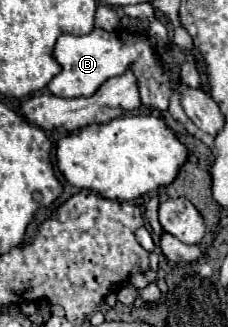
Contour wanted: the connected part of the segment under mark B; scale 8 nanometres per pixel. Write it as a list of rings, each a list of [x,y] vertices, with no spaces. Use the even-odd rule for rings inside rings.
[[[94,28],[86,36],[62,34],[56,42],[54,58],[62,64],[62,72],[50,80],[48,88],[58,98],[88,98],[98,90],[98,86],[102,86],[102,82],[106,82],[106,78],[120,76],[126,70],[134,70],[134,76],[138,78],[138,92],[140,92],[142,106],[166,110],[170,96],[178,86],[158,66],[150,40],[142,34],[132,34],[126,30],[106,32],[102,28]]]

